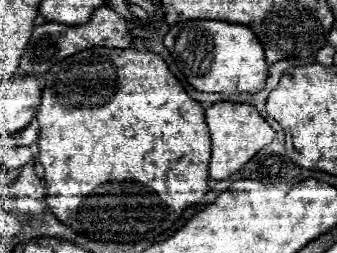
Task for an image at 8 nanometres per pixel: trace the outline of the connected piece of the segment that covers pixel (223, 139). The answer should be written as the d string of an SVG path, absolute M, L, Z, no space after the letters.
M218 102L206 110L206 122L212 136L212 160L210 160L210 178L226 180L238 172L258 150L268 146L274 140L274 128L260 116L260 112L250 104Z

